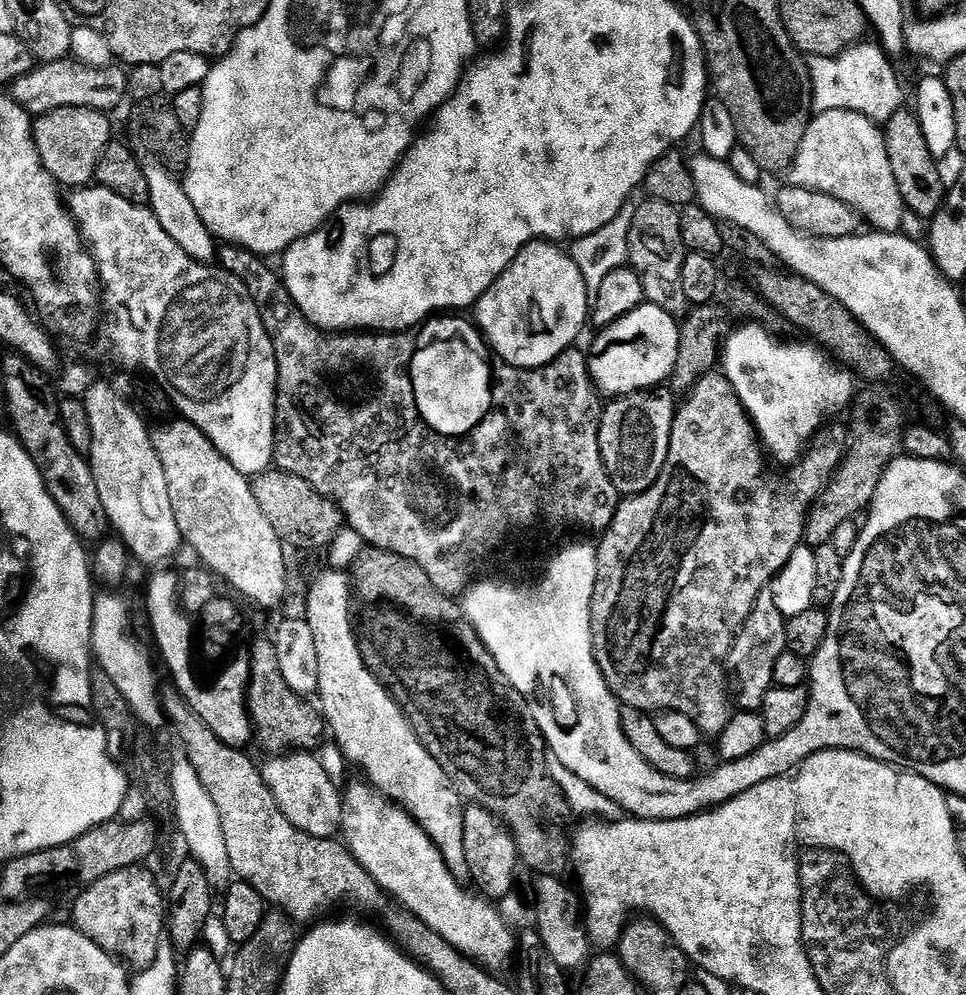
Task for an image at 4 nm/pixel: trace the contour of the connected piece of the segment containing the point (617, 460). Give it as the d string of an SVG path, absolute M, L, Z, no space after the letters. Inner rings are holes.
M645 390L634 392L630 396L622 396L611 401L612 405L605 407L602 420L606 427L602 432L602 451L604 462L608 465L609 472L616 482L616 487L621 493L629 497L638 495L639 492L650 492L660 483L660 475L668 465L668 455L671 450L672 431L676 421L677 401L672 401L668 396L659 396L659 391Z

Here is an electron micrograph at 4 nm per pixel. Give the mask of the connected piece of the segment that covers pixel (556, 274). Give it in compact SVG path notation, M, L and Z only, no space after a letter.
M533 242L520 251L515 262L503 272L489 291L476 301L474 320L494 349L495 355L503 363L525 370L543 368L575 345L572 343L579 338L580 331L588 320L588 304L590 308L588 284L583 278L582 270L569 253L552 242Z

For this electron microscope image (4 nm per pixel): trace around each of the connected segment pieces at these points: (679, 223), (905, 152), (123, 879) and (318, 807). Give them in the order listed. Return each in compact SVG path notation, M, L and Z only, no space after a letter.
M663 198L655 199L635 209L630 264L642 278L647 303L680 314L690 304L684 293L684 263L690 253L689 241L685 239L684 216L677 205L669 204Z
M901 110L886 123L886 139L894 176L900 185L900 193L905 205L920 216L931 218L944 206L946 187L944 176L940 173L937 157L932 156L926 144L926 134L922 132L920 117L912 110Z
M137 866L126 870L114 870L114 874L106 874L106 878L94 882L94 886L79 893L74 903L76 905L70 908L71 919L74 921L74 927L86 938L90 938L95 944L102 946L107 952L117 957L125 956L129 960L127 961L129 965L148 966L152 963L158 954L159 939L166 934L166 928L164 928L166 899L165 895L160 892L157 873L152 868L150 870L148 866Z
M292 750L289 756L280 756L263 765L265 781L277 796L277 802L303 832L312 836L329 838L341 831L344 822L344 798L341 789L336 789L332 776L324 772L324 764L308 750Z

